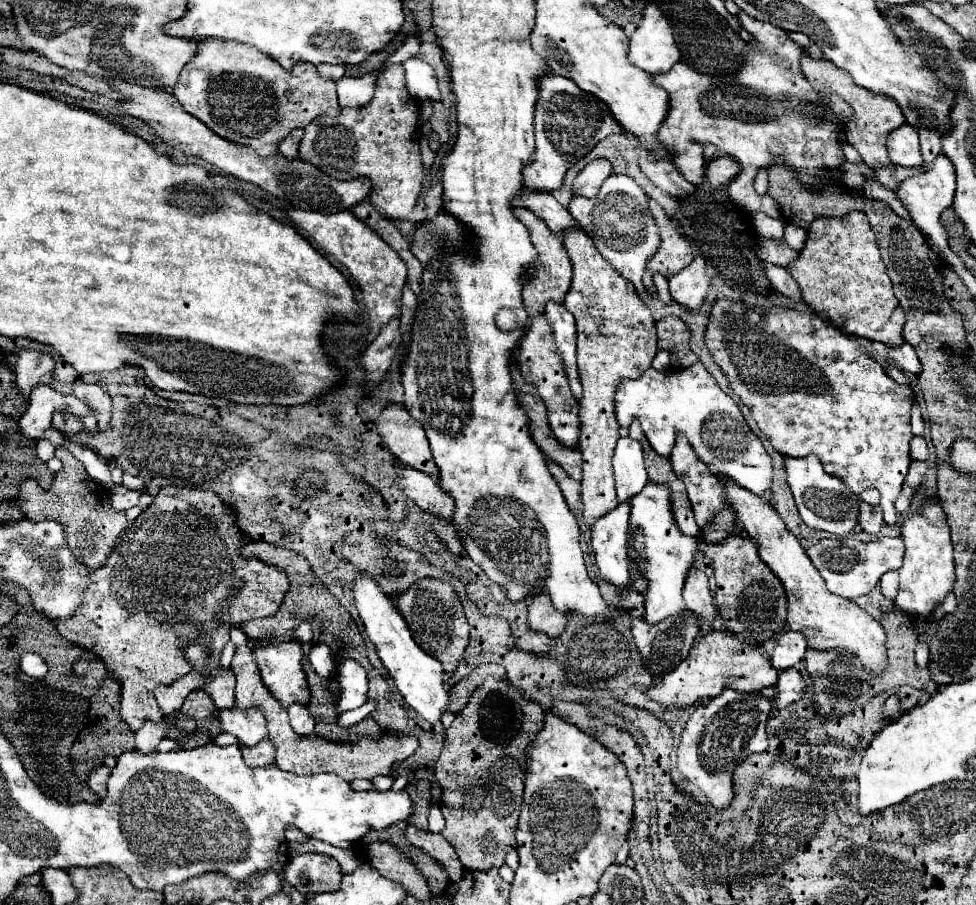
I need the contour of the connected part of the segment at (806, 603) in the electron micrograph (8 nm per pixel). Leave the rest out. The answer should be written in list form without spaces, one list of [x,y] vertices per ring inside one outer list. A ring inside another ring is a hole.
[[[727,481],[725,495],[737,519],[741,521],[743,529],[757,541],[759,557],[785,585],[789,599],[789,607],[787,607],[789,629],[803,633],[809,649],[825,649],[825,651],[847,649],[859,657],[861,665],[867,671],[871,671],[873,675],[883,675],[889,661],[887,633],[883,625],[877,619],[873,619],[863,607],[859,607],[855,601],[841,599],[839,595],[829,593],[819,571],[813,567],[813,563],[809,563],[805,549],[799,545],[795,535],[785,529],[785,523],[781,521],[777,511],[763,497],[753,495],[751,491],[739,487],[733,481]]]

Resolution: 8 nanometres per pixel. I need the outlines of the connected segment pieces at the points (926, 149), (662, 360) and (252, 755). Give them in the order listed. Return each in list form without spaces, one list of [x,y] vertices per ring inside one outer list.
[[[919,127],[919,137],[921,137],[923,161],[931,163],[941,153],[941,137],[935,129],[929,129],[929,127]]]
[[[659,349],[657,351],[657,355],[655,355],[655,359],[653,359],[653,369],[659,369],[659,371],[667,371],[669,367],[671,367],[671,351],[667,351],[667,349]]]
[[[263,739],[255,747],[241,745],[241,753],[243,753],[243,759],[249,767],[265,767],[275,761],[275,747],[269,739]]]

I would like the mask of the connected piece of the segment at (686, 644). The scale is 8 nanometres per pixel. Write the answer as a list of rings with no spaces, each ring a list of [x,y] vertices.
[[[643,617],[633,619],[631,623],[631,633],[637,645],[637,651],[641,655],[643,661],[643,671],[649,675],[665,675],[669,671],[673,671],[673,667],[677,667],[677,663],[681,663],[683,655],[689,655],[691,645],[695,641],[695,637],[699,635],[699,621],[689,617],[677,617],[677,619],[665,619],[657,625],[649,625]]]

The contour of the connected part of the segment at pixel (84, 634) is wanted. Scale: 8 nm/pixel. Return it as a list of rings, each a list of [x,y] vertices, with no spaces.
[[[235,521],[231,523],[231,529],[227,533],[205,533],[205,531],[187,531],[187,535],[123,535],[117,543],[117,547],[111,551],[107,563],[101,567],[101,569],[95,569],[91,571],[91,585],[87,587],[85,591],[85,597],[83,597],[83,607],[81,611],[77,611],[71,619],[67,621],[57,621],[57,631],[71,643],[75,643],[77,647],[83,647],[87,651],[93,651],[103,663],[105,663],[105,669],[113,675],[115,681],[119,681],[121,685],[121,719],[129,725],[131,731],[137,731],[141,729],[145,721],[159,721],[161,719],[161,713],[159,713],[159,707],[157,707],[157,701],[153,699],[153,689],[163,683],[163,681],[173,681],[173,679],[179,679],[181,675],[185,675],[191,665],[183,659],[183,655],[179,653],[179,643],[181,645],[189,645],[193,643],[199,633],[205,633],[205,631],[211,631],[215,629],[217,625],[221,623],[229,623],[233,627],[239,627],[239,623],[243,621],[249,621],[249,619],[255,619],[255,617],[269,617],[273,613],[277,613],[281,601],[283,601],[283,595],[285,591],[289,589],[289,583],[287,583],[287,577],[283,571],[279,571],[277,567],[271,567],[271,565],[265,565],[261,563],[259,559],[245,559],[241,557],[239,553],[239,547],[245,543],[245,539],[241,537]]]

